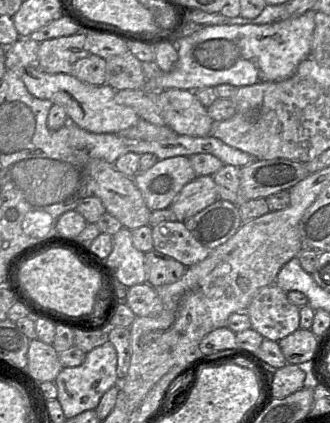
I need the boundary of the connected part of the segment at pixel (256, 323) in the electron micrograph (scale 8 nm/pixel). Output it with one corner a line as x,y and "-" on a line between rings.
275,284
259,289
245,312
251,329
273,342
299,329
299,308
291,304
286,292

